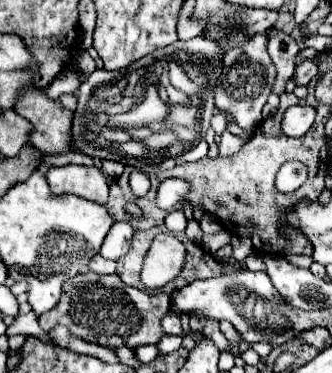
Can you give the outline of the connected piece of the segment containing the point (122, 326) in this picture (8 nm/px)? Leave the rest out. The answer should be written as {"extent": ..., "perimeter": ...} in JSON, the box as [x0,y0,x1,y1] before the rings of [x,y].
{"extent":[38,271,170,349],"perimeter":[[[88,271],[74,275],[62,285],[62,297],[58,305],[44,313],[38,321],[44,331],[52,331],[58,325],[68,327],[74,337],[80,337],[88,343],[114,347],[126,345],[130,349],[138,345],[154,345],[162,339],[164,331],[160,325],[160,317],[164,317],[170,309],[170,297],[166,293],[148,295],[134,287],[124,285],[124,281],[114,275],[98,275]]]}

